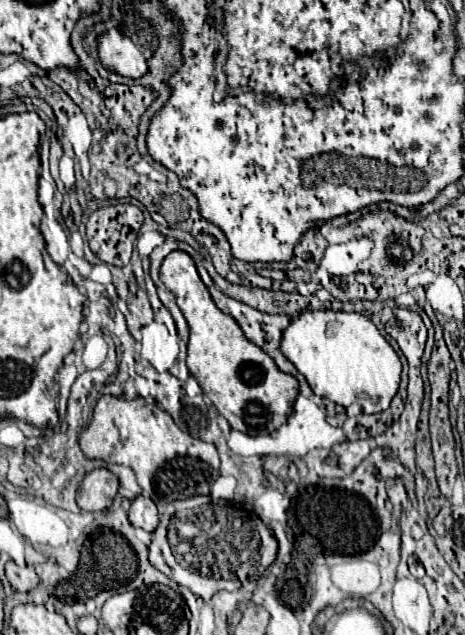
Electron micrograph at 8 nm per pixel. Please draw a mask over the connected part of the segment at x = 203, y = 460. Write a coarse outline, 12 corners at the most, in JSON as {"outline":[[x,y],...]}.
{"outline":[[101,396],[87,458],[161,504],[209,494],[217,448],[143,398]]}

